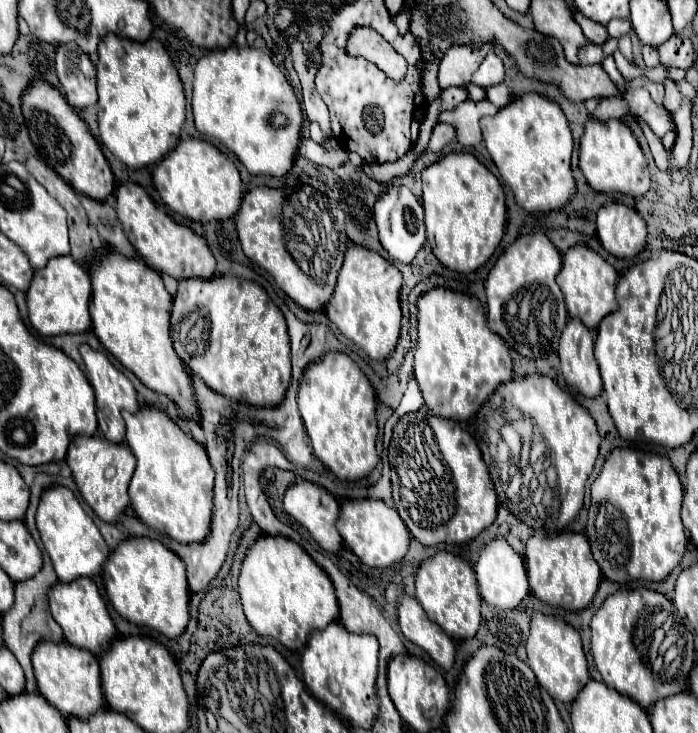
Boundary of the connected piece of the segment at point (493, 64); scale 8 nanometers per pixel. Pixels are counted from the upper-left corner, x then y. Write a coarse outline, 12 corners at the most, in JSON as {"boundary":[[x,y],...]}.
{"boundary":[[488,52],[472,84],[490,88],[504,78],[502,60]]}

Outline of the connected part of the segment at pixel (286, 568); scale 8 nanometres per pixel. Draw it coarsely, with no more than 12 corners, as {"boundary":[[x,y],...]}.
{"boundary":[[260,536],[240,568],[250,626],[290,650],[338,616],[302,546]]}

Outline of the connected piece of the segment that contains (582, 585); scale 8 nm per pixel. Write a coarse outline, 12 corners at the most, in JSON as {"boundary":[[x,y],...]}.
{"boundary":[[584,534],[526,544],[530,588],[552,606],[592,604],[602,574]]}

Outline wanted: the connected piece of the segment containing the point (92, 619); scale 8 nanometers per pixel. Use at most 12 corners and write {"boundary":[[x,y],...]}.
{"boundary":[[90,578],[58,582],[48,604],[64,638],[92,654],[116,638]]}

